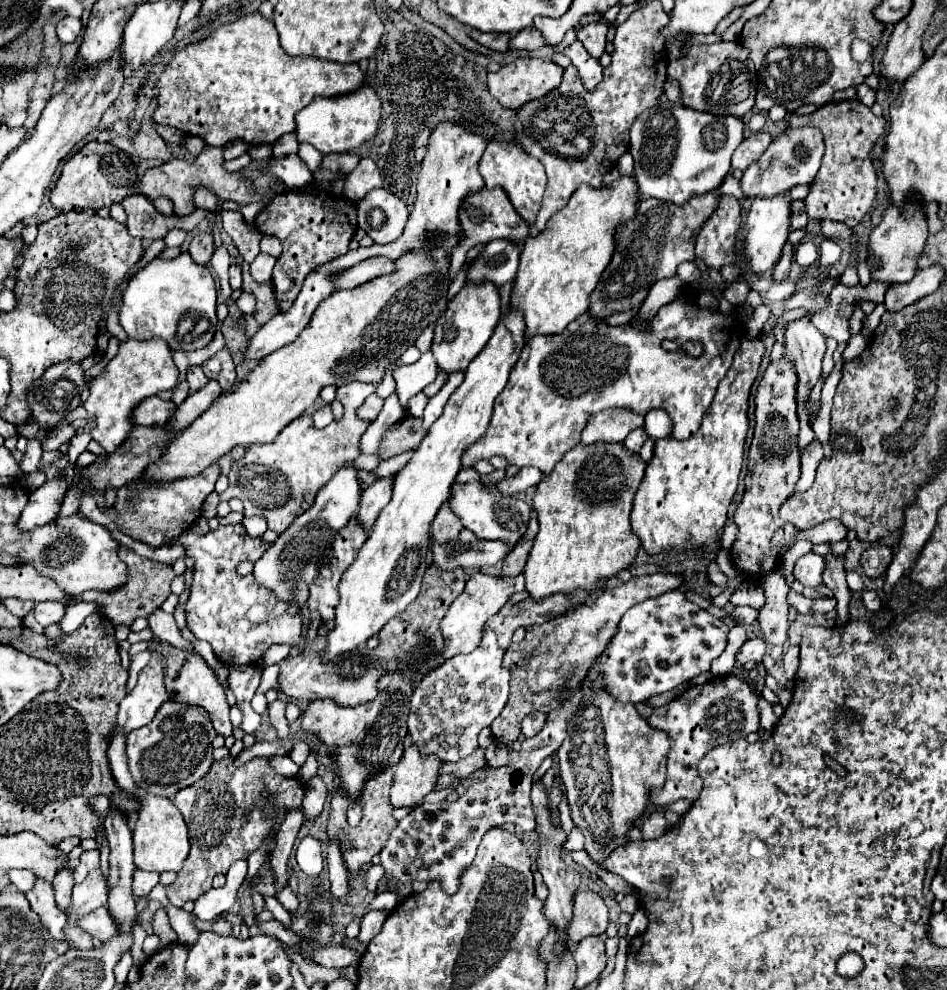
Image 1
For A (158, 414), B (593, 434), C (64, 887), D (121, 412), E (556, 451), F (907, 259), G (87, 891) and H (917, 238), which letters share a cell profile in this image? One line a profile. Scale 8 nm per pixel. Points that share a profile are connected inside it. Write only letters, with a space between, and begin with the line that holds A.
A
B
C
D
E
F H
G

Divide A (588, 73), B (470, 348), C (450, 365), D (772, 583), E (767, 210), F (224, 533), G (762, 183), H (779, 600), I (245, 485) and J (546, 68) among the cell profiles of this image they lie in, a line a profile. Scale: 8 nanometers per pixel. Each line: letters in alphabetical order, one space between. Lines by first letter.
A
B C
D H
E
F
G
I
J

